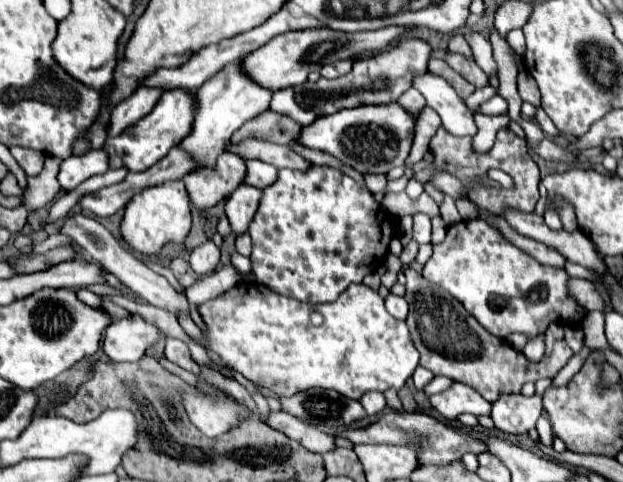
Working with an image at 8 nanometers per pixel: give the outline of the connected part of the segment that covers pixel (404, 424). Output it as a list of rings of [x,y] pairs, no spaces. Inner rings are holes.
[[[386,413],[376,423],[364,427],[364,429],[348,429],[342,433],[342,437],[348,437],[352,443],[394,443],[394,445],[418,445],[418,463],[452,463],[452,459],[460,459],[464,453],[484,453],[486,445],[482,441],[474,441],[468,435],[462,435],[458,431],[450,431],[446,423],[426,415],[426,413]]]

